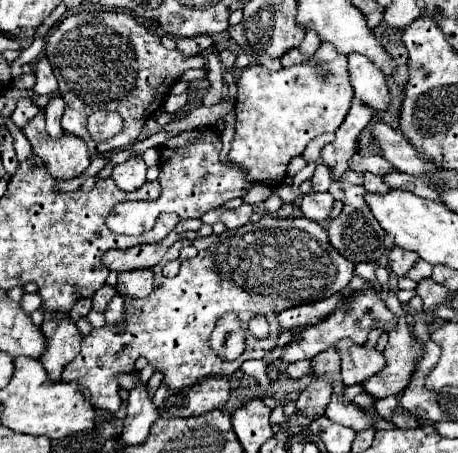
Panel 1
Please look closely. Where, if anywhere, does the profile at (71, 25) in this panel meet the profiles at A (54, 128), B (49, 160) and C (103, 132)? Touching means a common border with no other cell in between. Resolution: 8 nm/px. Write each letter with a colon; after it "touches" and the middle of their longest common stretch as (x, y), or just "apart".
A: touches (63, 113)
B: touches (82, 139)
C: touches (109, 137)

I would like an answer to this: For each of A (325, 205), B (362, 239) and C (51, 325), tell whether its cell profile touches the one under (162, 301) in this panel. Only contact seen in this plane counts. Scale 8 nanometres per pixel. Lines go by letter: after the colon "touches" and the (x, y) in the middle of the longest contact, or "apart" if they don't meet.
A: touches (311, 219)
B: touches (337, 249)
C: touches (71, 359)

